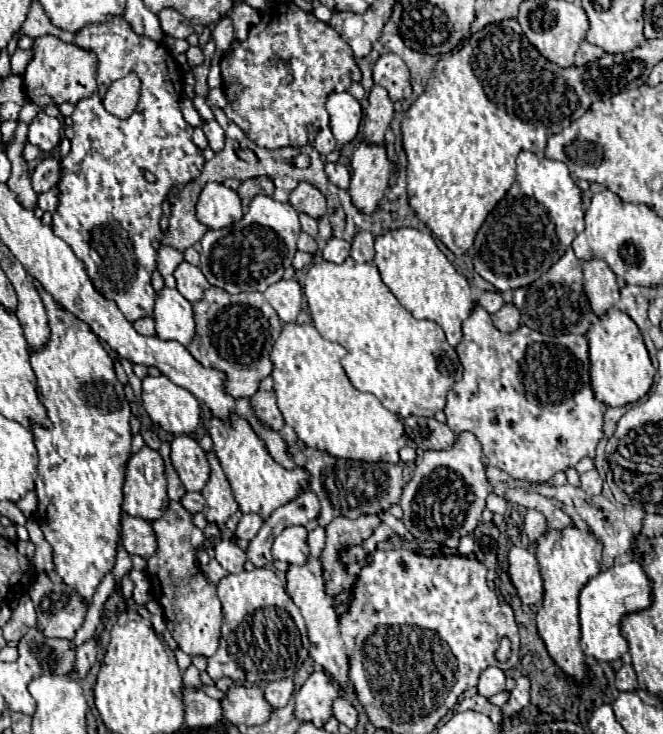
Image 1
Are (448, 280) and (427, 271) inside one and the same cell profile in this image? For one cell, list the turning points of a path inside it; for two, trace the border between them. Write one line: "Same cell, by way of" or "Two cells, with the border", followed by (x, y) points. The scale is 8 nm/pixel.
Same cell, by way of (438, 277)

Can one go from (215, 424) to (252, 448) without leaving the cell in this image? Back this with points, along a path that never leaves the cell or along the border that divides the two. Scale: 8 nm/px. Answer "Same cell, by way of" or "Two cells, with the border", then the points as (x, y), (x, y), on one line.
Same cell, by way of (252, 444)

